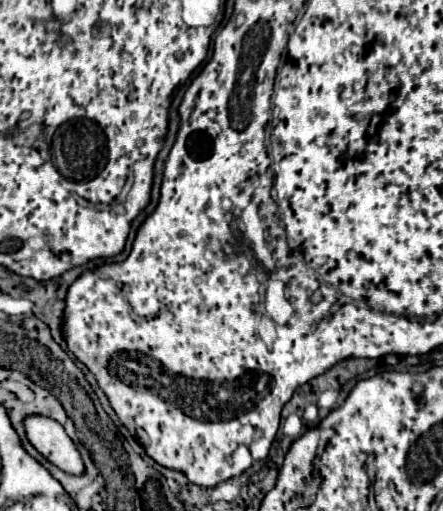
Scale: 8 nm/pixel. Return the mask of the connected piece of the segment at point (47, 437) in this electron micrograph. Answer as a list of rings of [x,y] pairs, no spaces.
[[[28,416],[24,420],[24,426],[34,448],[44,454],[54,466],[58,466],[66,474],[84,474],[84,460],[62,424],[46,416]]]

